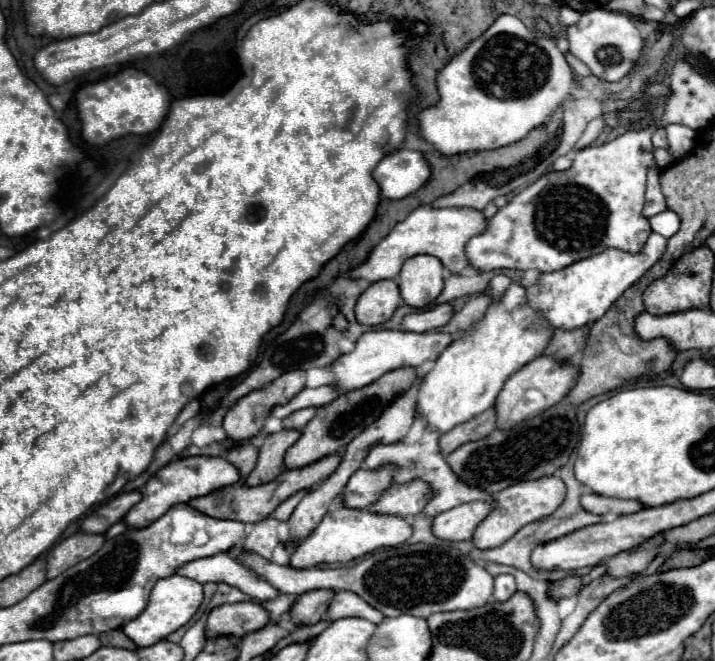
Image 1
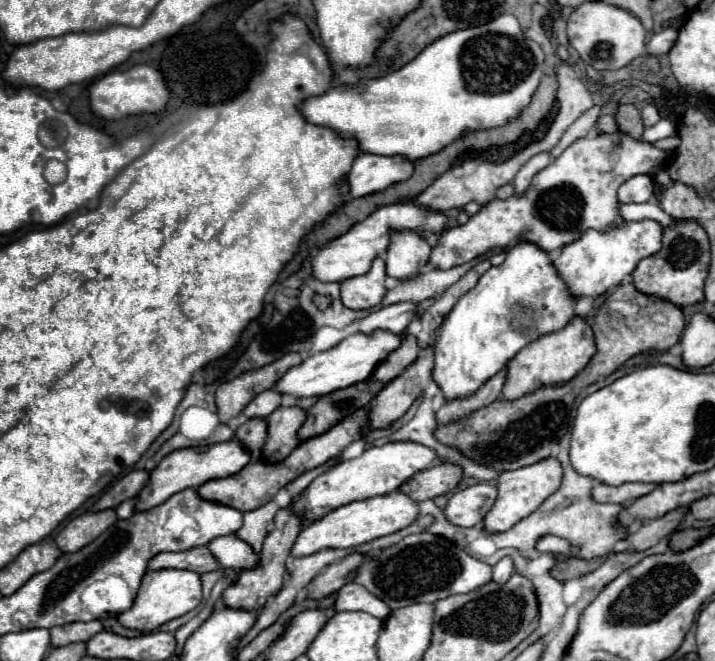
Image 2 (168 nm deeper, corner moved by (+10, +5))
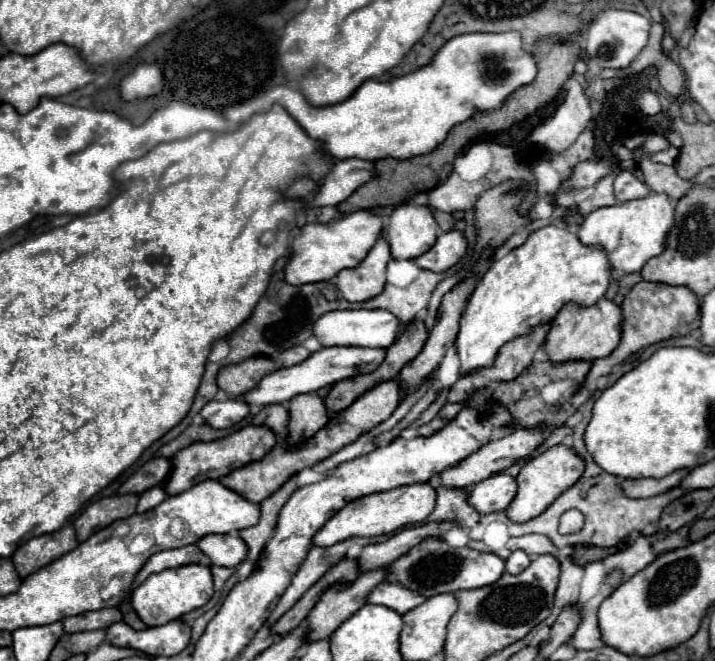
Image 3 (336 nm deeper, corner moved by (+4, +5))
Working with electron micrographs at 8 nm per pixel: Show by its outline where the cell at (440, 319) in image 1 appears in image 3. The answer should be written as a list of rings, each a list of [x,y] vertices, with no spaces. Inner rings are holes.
[[[334,310],[324,314],[316,326],[314,334],[322,346],[368,346],[368,348],[388,348],[398,334],[400,320],[388,310]]]

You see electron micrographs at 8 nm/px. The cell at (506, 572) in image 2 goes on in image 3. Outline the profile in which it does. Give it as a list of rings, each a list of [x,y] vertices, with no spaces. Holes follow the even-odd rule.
[[[516,550],[516,552],[512,552],[512,556],[506,560],[506,572],[508,572],[508,574],[520,574],[528,564],[530,564],[530,558],[528,558],[522,550]]]

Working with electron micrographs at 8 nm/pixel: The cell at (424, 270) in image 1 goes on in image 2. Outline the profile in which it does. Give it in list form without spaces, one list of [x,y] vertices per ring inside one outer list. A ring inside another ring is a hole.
[[[392,230],[386,250],[386,274],[398,280],[412,278],[428,264],[432,246],[416,230]]]

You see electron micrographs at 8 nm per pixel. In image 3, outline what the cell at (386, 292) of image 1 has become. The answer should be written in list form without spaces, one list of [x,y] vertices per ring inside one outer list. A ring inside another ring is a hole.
[[[382,236],[360,266],[342,270],[336,276],[340,294],[348,302],[366,302],[378,296],[386,286],[386,264],[390,262],[390,258],[390,248]]]

